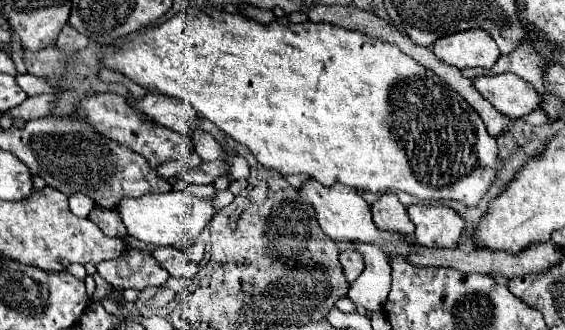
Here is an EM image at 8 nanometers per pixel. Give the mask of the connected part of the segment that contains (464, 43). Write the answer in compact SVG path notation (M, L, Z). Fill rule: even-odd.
M467 31L457 35L447 35L433 45L435 55L457 69L469 69L469 67L483 67L491 69L497 59L501 57L495 41L487 37L483 31Z

